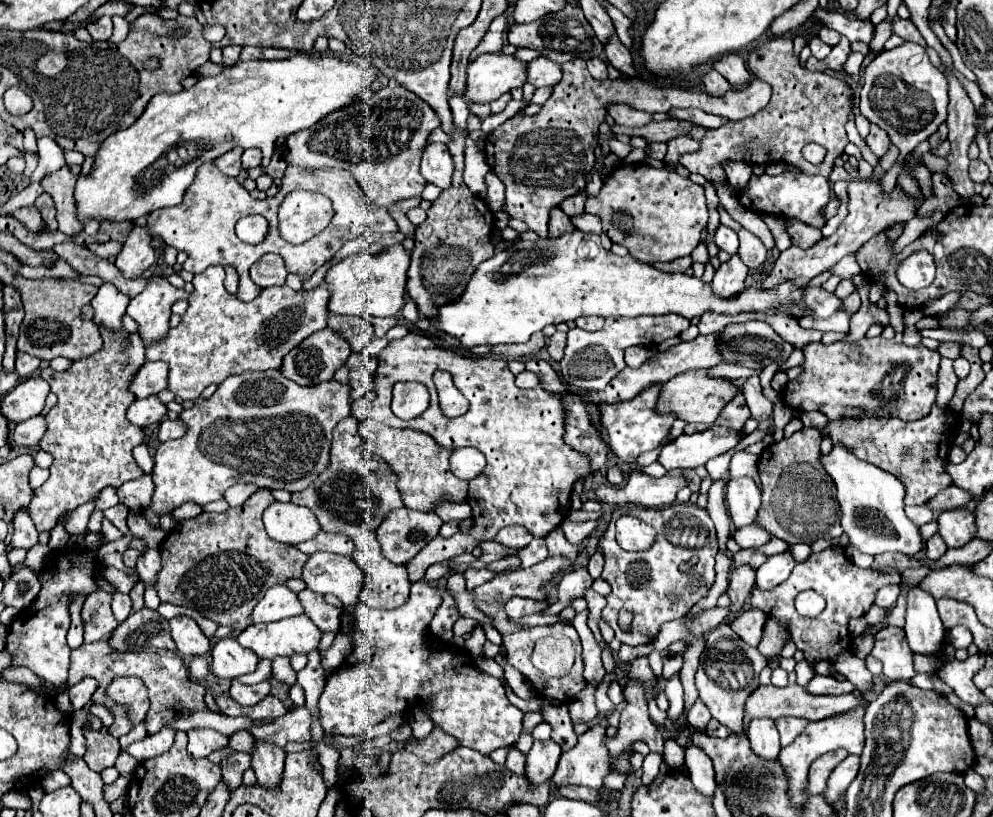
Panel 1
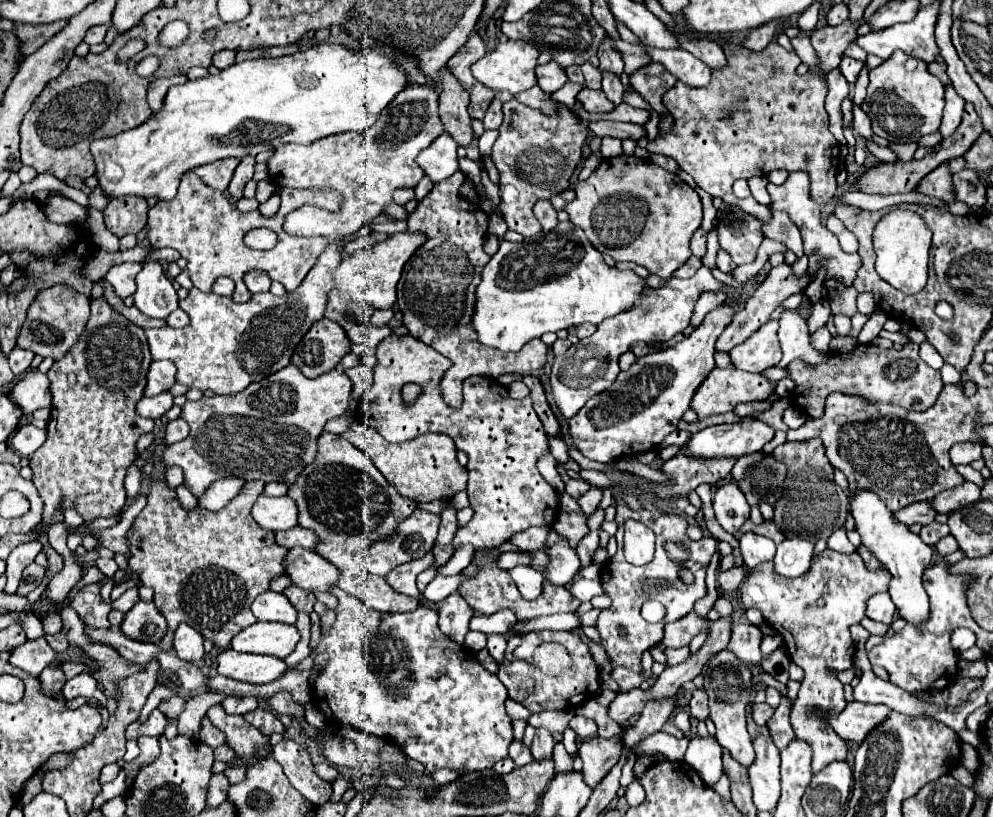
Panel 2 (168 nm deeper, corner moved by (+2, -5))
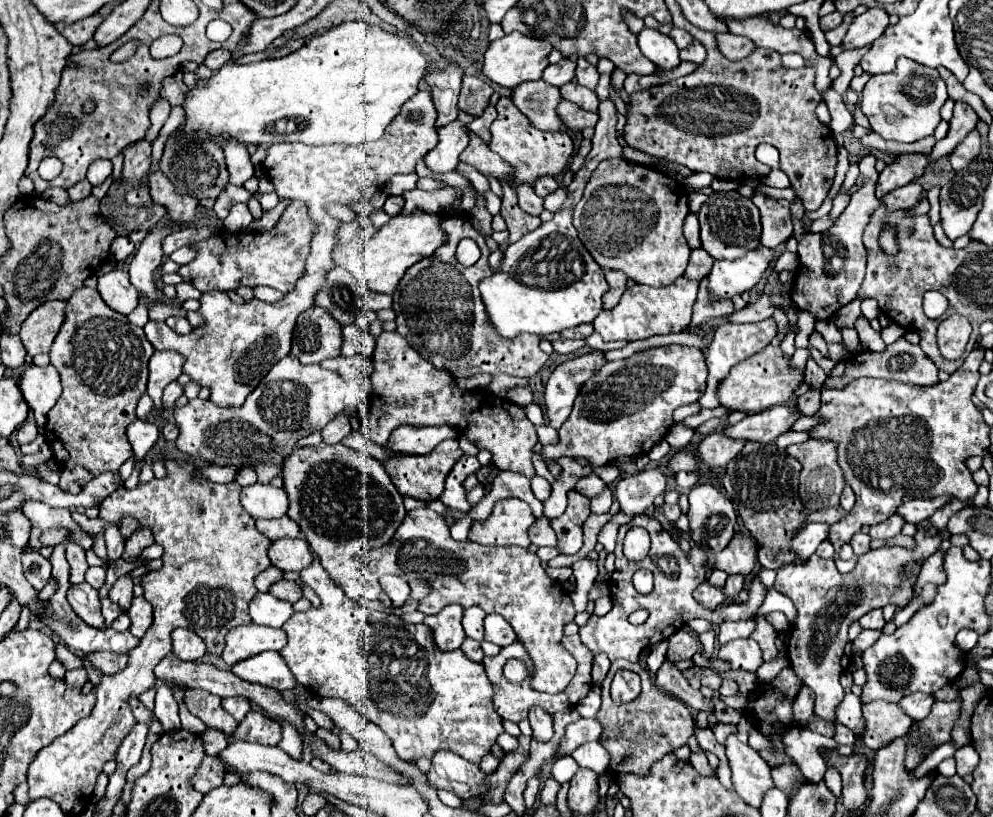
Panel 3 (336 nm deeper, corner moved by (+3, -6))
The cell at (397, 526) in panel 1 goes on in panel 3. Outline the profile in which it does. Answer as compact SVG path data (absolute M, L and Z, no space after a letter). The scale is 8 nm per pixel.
M423 506L409 510L397 528L393 542L375 550L369 558L367 566L377 576L397 574L431 582L431 592L417 606L423 614L437 614L449 604L459 604L463 608L479 606L487 614L501 614L513 626L517 640L525 646L533 662L531 688L557 694L571 682L577 664L575 658L561 646L561 636L563 626L575 618L575 608L563 586L547 576L535 552L519 546L489 548L469 540L457 542L451 538L445 518Z

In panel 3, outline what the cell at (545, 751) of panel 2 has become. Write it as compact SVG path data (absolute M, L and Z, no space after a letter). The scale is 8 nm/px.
M539 706L529 708L529 722L533 726L533 738L537 740L551 740L553 736L553 718Z

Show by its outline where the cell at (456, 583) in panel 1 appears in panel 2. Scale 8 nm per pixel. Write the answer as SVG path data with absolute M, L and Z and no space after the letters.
M452 593L452 595L448 595L440 603L420 600L420 605L438 609L440 631L446 637L450 637L454 643L458 643L458 645L464 643L464 637L470 631L468 623L472 619L472 607L466 603L466 599L460 593Z

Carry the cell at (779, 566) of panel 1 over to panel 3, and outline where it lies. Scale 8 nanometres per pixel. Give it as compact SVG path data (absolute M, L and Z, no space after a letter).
M813 522L807 524L797 532L793 538L793 550L801 556L801 560L809 560L809 556L817 550L817 546L829 536L829 524L827 522Z

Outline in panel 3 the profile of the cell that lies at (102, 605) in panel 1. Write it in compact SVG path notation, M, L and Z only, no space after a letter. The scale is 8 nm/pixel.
M87 582L71 586L69 588L69 604L75 610L75 614L87 622L93 628L103 628L103 614L99 606L99 596L97 590L91 588Z

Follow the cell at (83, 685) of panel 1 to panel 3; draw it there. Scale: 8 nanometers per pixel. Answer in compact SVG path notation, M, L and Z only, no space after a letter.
M85 668L67 670L67 674L65 674L65 682L69 684L69 688L81 688L87 680L89 680L89 676L87 676L87 670Z

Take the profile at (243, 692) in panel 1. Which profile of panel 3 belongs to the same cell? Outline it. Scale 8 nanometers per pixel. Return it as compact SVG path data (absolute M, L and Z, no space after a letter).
M223 698L223 708L237 720L237 722L241 722L243 718L245 718L245 714L251 710L251 704L249 704L249 700L245 700L245 698Z

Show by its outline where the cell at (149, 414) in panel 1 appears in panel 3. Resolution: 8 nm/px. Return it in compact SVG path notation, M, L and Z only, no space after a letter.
M177 380L171 382L171 384L163 390L163 408L173 408L175 400L177 400L181 394L183 394L183 386L181 386Z

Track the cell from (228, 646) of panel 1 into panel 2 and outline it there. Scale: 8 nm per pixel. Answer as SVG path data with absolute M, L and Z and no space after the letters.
M224 649L216 661L220 675L246 683L270 683L288 669L282 659L274 659L270 655L238 653L234 649Z

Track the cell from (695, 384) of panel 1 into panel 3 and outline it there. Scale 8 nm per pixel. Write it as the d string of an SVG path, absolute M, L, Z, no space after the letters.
M767 346L755 356L735 364L731 368L731 374L727 376L727 380L721 382L721 388L717 392L719 392L721 406L729 410L741 410L747 414L755 414L755 412L763 412L777 404L787 404L793 398L799 384L803 382L803 378L805 378L803 370L795 368L791 364L791 358L787 358L781 348Z

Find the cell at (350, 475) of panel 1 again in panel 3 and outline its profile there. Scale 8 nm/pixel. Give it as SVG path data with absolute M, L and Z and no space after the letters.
M343 444L295 448L283 464L283 488L289 496L287 516L299 524L331 580L349 598L367 598L379 604L381 586L373 574L363 570L363 566L373 548L379 548L393 538L407 514L403 496L391 482L383 464L365 452Z

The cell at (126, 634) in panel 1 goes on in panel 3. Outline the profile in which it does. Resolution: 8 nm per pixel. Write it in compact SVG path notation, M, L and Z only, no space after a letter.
M133 598L133 604L131 604L127 614L131 618L129 632L135 638L141 638L147 632L147 628L151 626L151 622L153 622L153 608L151 608L151 604L145 598Z

